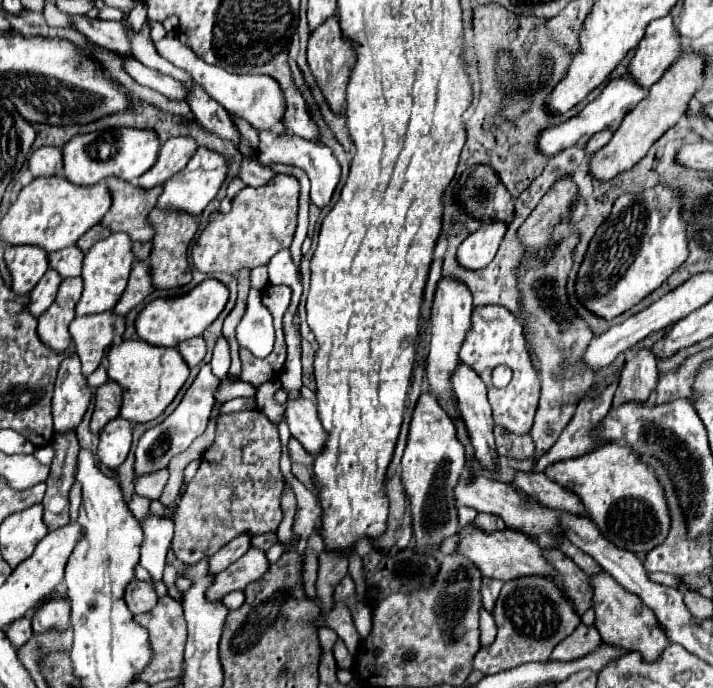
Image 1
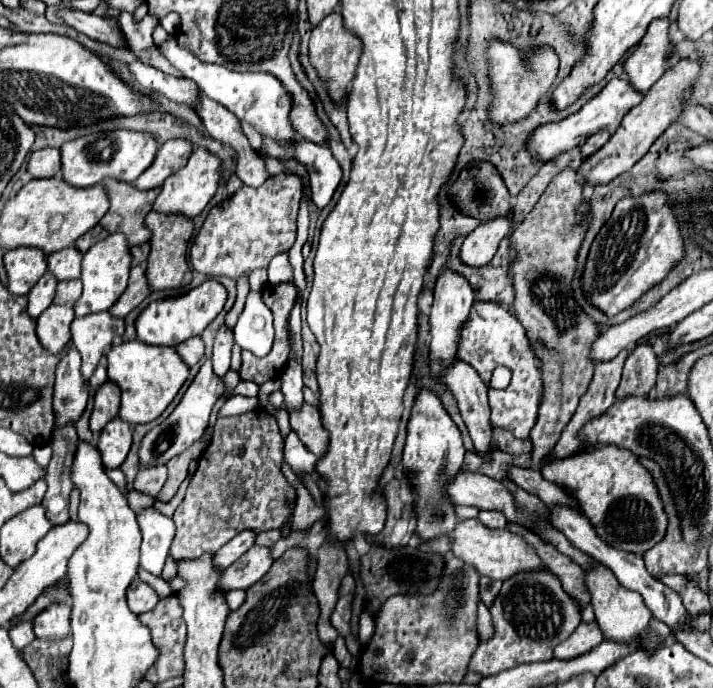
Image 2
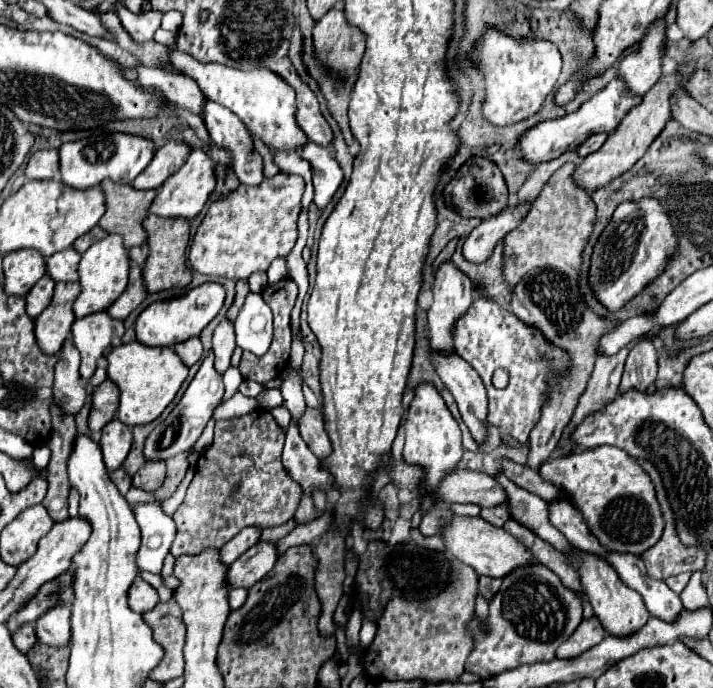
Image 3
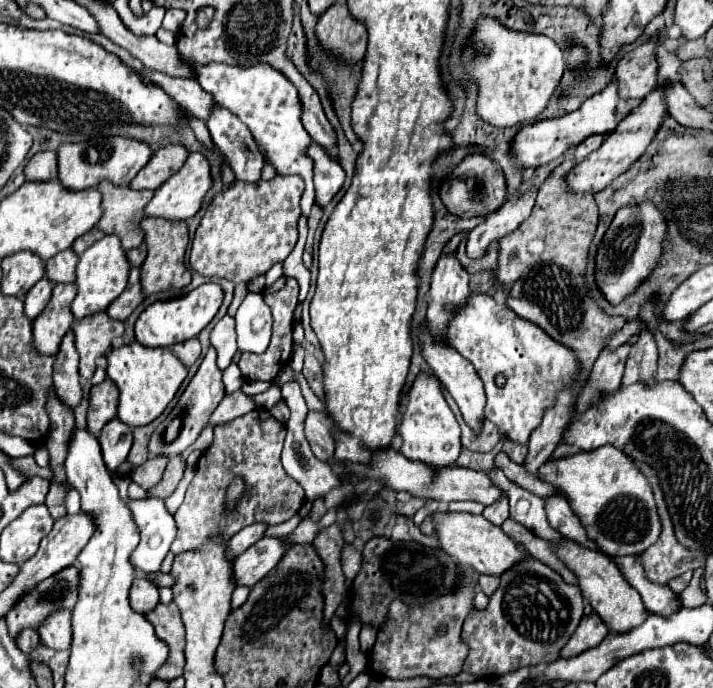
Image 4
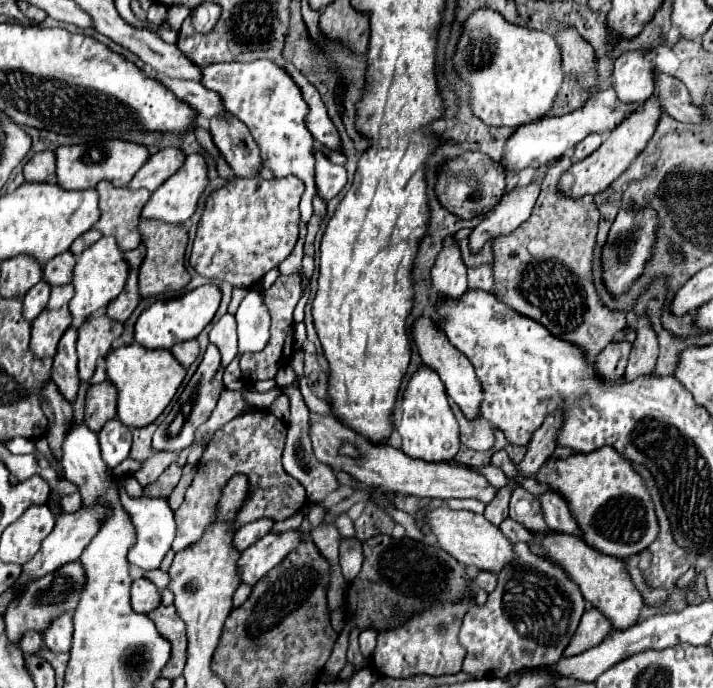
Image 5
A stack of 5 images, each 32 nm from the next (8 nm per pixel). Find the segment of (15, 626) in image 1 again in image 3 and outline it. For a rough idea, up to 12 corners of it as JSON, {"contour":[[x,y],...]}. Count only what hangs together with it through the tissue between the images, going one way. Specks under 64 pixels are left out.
{"contour":[[32,626],[12,634],[14,646],[24,654],[38,642]]}

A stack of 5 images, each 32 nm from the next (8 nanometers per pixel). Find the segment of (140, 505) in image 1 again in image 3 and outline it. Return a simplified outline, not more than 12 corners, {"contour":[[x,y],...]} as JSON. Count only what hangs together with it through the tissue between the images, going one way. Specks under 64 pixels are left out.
{"contour":[[130,486],[126,500],[134,502],[148,502],[154,500],[150,492],[138,490]]}

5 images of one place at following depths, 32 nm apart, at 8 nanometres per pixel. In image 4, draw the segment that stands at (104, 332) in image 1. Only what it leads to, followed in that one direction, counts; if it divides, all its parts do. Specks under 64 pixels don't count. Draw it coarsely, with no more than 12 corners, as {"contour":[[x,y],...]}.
{"contour":[[98,312],[80,320],[76,350],[88,380],[124,324]]}

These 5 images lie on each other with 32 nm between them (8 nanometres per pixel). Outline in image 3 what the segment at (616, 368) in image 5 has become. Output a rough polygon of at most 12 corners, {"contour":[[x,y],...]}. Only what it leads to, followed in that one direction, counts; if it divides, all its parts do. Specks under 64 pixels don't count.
{"contour":[[628,348],[600,354],[560,444],[618,394]]}

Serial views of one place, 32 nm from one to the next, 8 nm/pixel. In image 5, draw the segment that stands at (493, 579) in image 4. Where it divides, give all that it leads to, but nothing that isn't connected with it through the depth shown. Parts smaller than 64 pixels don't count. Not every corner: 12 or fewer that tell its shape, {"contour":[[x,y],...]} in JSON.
{"contour":[[480,570],[476,584],[486,592],[496,588],[496,574]]}

